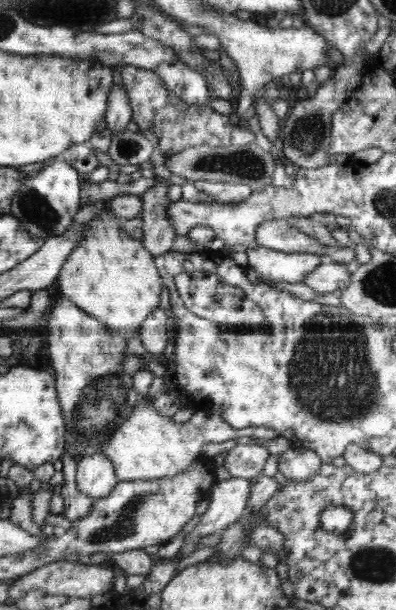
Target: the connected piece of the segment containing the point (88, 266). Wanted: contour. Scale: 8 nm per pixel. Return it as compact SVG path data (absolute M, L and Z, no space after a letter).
M101 206L101 212L94 219L87 222L81 240L75 244L73 252L65 260L58 276L62 294L75 306L85 313L101 320L103 325L109 326L109 332L119 333L124 340L137 340L141 337L143 322L153 313L161 302L163 290L161 275L154 263L154 256L143 246L141 239L133 239L120 229L121 219L115 216L106 206Z

